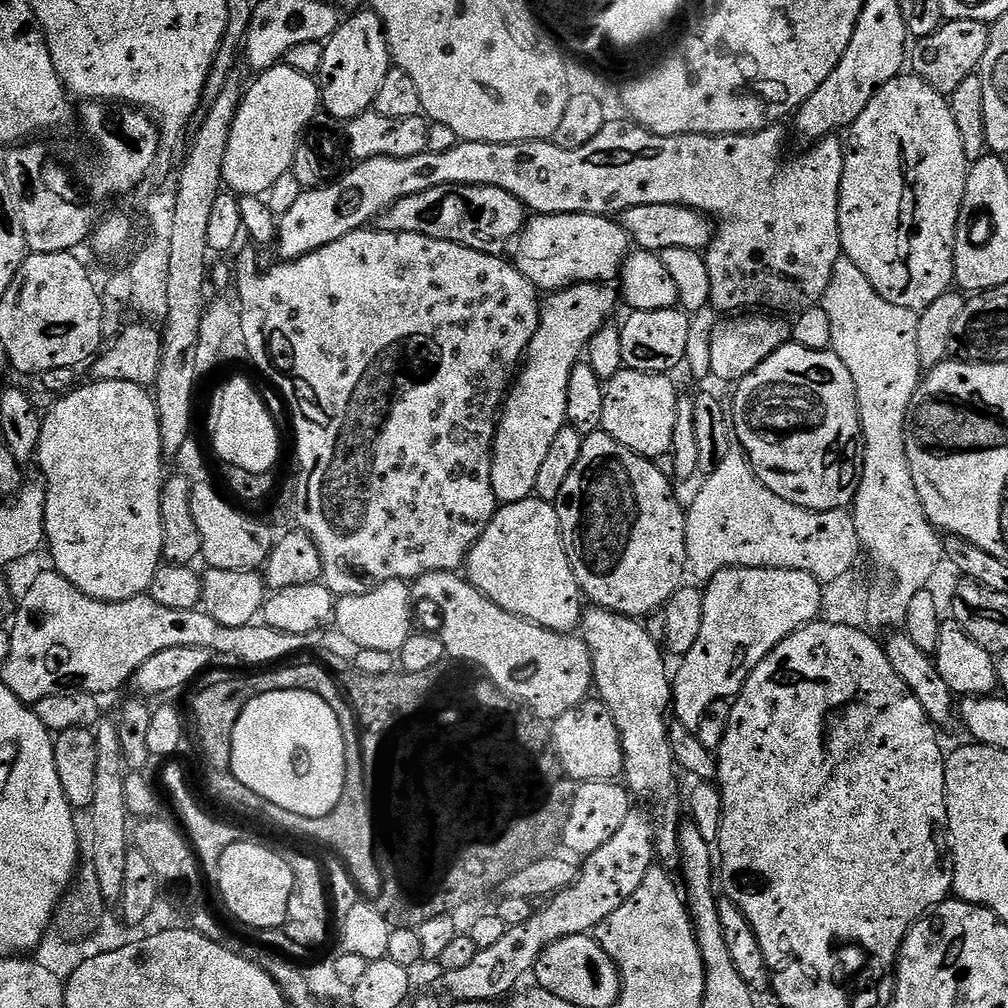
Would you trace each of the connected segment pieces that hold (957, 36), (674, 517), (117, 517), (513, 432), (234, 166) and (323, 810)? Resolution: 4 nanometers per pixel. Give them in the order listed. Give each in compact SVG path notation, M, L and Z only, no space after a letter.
M950 20L941 23L940 28L934 30L934 34L921 36L911 45L911 71L930 86L934 86L934 90L938 90L943 96L951 97L952 92L958 90L958 85L966 82L966 78L979 73L982 58L986 58L989 31L989 25L973 20Z
M602 430L591 432L590 435L584 437L582 454L578 454L578 463L575 464L574 470L570 470L570 478L566 478L566 482L562 486L562 494L558 494L558 498L554 501L556 513L560 519L560 533L564 539L564 549L568 555L568 561L572 567L574 578L578 582L581 593L587 599L589 596L592 599L591 603L597 608L605 608L623 616L647 618L653 613L659 613L663 609L677 588L681 587L683 580L680 579L686 576L686 565L688 563L686 530L684 529L686 512L682 504L680 508L679 502L676 501L676 492L672 489L673 481L671 479L668 481L664 477L664 472L659 468L660 466L659 463L648 460L645 456L639 456L630 450L626 450L626 446L614 442L614 438L610 438Z
M88 382L85 388L76 386L67 394L57 399L56 405L43 417L44 425L40 435L40 450L38 461L40 468L44 471L42 477L46 485L46 510L44 511L44 539L46 548L52 551L51 567L60 573L66 582L70 582L82 594L86 594L95 600L106 602L122 602L135 596L145 595L154 578L154 574L160 569L164 559L162 554L162 510L160 509L160 495L162 486L166 479L164 463L166 457L162 450L162 434L158 426L158 414L156 413L156 402L153 393L147 388L140 388L137 384L130 382Z
M571 284L541 303L538 330L502 405L492 443L490 482L501 505L522 502L535 493L538 469L558 430L566 426L570 374L585 355L590 338L613 319L616 300L618 304L617 289L607 284Z
M286 62L275 64L255 77L252 85L247 85L240 98L240 109L234 118L234 126L230 130L230 142L226 146L226 160L222 162L224 188L237 196L263 197L281 183L280 180L292 171L294 150L305 135L308 123L321 111L320 86L313 77L294 70Z
M282 690L278 693L259 693L253 695L247 701L238 722L234 726L232 735L232 763L230 772L236 776L238 782L244 787L249 788L256 795L260 795L274 806L288 810L290 814L301 815L302 818L323 819L331 817L332 813L338 808L343 794L343 782L346 780L346 746L343 740L343 730L339 726L338 718L335 717L334 710L327 705L317 694L304 693L302 690Z

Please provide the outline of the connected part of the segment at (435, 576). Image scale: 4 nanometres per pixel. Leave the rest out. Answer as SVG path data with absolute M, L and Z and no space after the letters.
M459 571L427 572L411 581L413 601L429 600L440 611L438 635L449 657L479 662L498 686L521 696L534 707L541 722L555 722L566 710L589 699L594 688L592 655L583 635L546 630L534 622L502 610Z

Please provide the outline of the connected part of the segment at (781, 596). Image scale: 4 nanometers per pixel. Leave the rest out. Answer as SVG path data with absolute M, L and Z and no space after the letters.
M724 568L718 574L714 574L712 580L707 581L706 587L703 589L704 601L702 602L702 630L698 633L698 638L694 641L694 646L690 646L690 650L679 661L680 669L675 669L672 681L672 706L671 711L674 713L675 722L681 723L682 726L696 730L700 723L704 720L704 715L711 710L712 704L716 704L719 700L725 702L731 701L744 688L746 678L750 678L750 674L758 666L758 662L762 662L762 658L766 658L774 650L774 646L778 646L789 636L794 634L800 628L806 627L813 623L820 615L820 593L822 585L819 584L810 574L802 574L802 570L778 570L777 568Z

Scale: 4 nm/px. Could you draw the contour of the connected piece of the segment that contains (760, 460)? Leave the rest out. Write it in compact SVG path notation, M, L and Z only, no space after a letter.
M794 343L782 345L753 372L735 385L736 397L730 404L730 424L735 439L744 447L752 468L778 498L815 512L847 509L856 498L860 485L862 437L854 378L842 366L835 352L806 350Z

